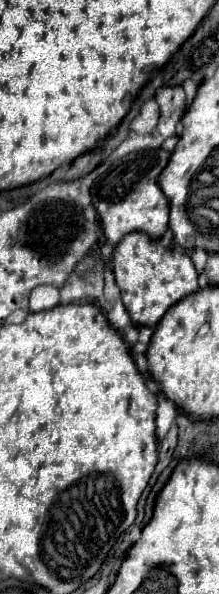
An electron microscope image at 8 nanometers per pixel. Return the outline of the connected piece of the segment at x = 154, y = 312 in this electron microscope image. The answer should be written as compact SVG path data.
M128 233L114 249L114 277L120 289L120 299L130 313L134 325L156 327L172 303L196 293L198 273L192 259L182 251L170 251L158 241L146 237L146 233Z

